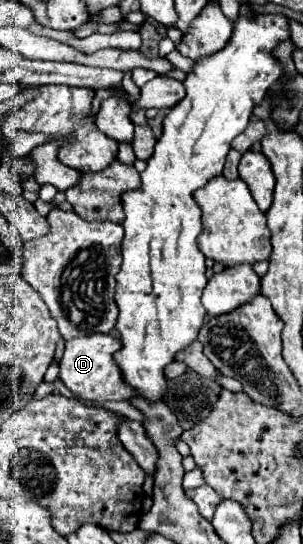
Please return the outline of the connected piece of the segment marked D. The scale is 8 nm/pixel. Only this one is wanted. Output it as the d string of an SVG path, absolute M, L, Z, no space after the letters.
M87 335L87 337L79 337L79 339L71 339L65 341L65 353L63 359L59 363L59 379L65 383L65 387L77 397L77 399L85 399L85 401L97 401L97 403L105 403L105 401L129 401L133 399L135 391L131 387L127 387L121 379L121 371L115 365L113 353L119 347L121 341L115 335Z

